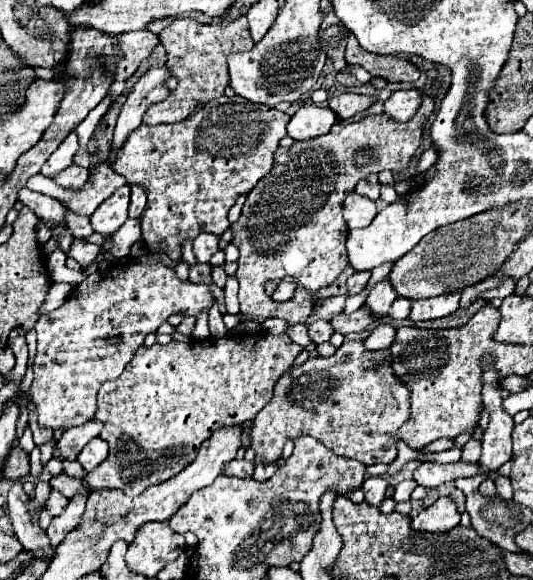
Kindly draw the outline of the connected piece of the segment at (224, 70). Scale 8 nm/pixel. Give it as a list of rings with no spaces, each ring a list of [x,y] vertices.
[[[238,17],[236,21],[224,25],[200,25],[194,19],[174,19],[162,33],[160,41],[166,47],[168,53],[168,69],[174,77],[178,77],[178,89],[170,91],[170,95],[162,101],[150,107],[144,115],[144,123],[158,125],[158,123],[174,123],[184,121],[188,115],[192,115],[200,105],[218,99],[224,95],[224,89],[230,83],[228,75],[228,55],[238,51],[250,51],[254,45],[250,33],[248,33],[248,21],[246,17]]]

